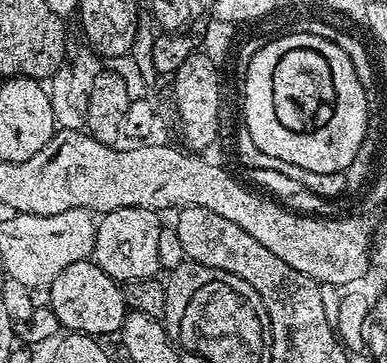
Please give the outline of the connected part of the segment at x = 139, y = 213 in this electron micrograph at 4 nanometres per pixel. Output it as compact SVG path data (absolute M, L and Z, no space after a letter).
M115 208L100 215L92 261L119 284L158 277L162 269L159 260L159 232L163 222L157 218L160 218L158 211L147 208Z

